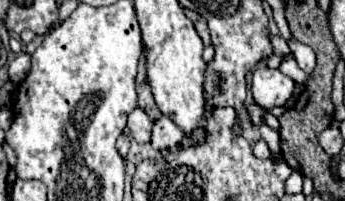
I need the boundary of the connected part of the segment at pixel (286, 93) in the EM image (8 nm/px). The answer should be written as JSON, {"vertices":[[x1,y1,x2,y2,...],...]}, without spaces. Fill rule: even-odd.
{"vertices":[[258,68,252,76,252,96,258,106,274,108,284,106,294,94,294,80,284,76,280,70]]}

